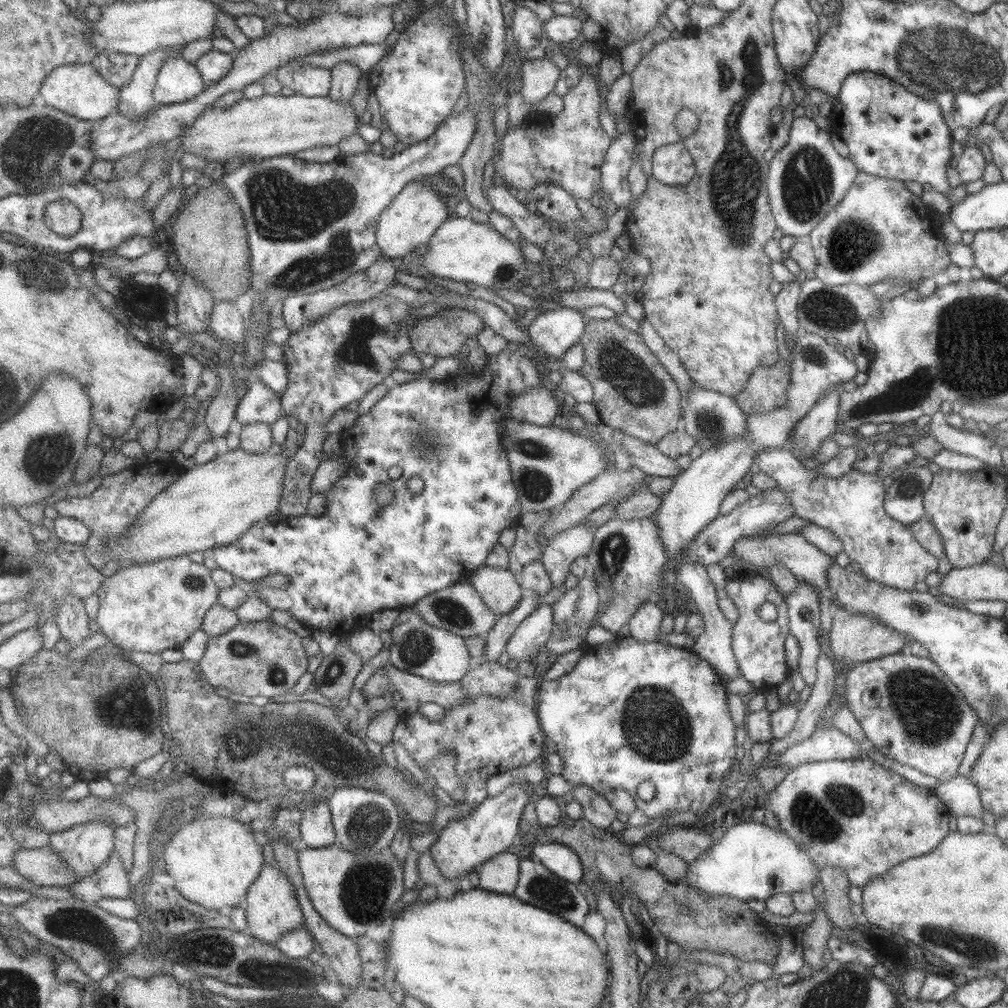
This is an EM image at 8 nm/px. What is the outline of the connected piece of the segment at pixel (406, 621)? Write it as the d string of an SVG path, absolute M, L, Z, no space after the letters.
M411 608L400 609L400 614L390 632L394 638L393 644L389 646L390 664L400 670L443 683L457 683L471 670L473 659L465 637L429 624Z

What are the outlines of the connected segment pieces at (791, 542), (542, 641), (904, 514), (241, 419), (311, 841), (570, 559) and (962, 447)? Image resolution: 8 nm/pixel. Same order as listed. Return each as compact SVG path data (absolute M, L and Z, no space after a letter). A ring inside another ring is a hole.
M799 533L741 536L733 542L727 555L729 554L735 557L743 568L761 572L767 570L771 563L781 563L798 581L805 580L819 588L827 588L827 570L834 562L834 557L809 544Z
M543 603L529 615L529 618L519 624L519 628L511 636L506 649L509 657L517 662L533 663L539 650L552 640L553 628L555 628L553 605Z
M903 467L901 475L892 479L884 489L883 506L887 516L906 525L925 516L922 500L931 478L933 474L927 467Z
M253 374L249 389L238 406L237 420L240 426L256 422L271 425L283 416L286 415L279 394L265 385L257 374Z
M330 800L308 804L302 811L302 840L307 847L325 848L337 842Z
M577 525L560 532L550 543L545 546L542 561L545 563L545 568L549 571L551 579L553 579L553 588L560 585L566 586L567 577L572 573L572 564L577 560L577 556L585 556L589 548L591 548L591 542L593 542L594 530L589 525Z
M937 409L926 424L923 435L929 434L939 441L944 450L980 460L986 467L1002 467L1000 448L993 439L975 431L959 430L947 424L945 415Z

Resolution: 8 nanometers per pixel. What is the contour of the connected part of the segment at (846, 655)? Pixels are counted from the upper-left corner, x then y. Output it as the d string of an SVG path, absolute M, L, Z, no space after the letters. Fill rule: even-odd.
M837 606L832 609L832 626L828 632L828 639L835 663L841 669L899 653L905 648L905 635L903 633L879 623L877 619L873 619L869 615L863 615L863 613L849 615L849 612Z

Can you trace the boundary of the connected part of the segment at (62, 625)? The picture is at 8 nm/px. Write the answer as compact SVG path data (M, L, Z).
M69 593L61 605L61 613L55 618L61 636L71 648L77 648L94 632L89 628L89 616L81 597Z

